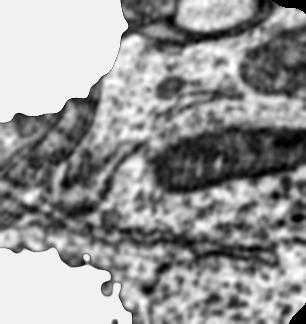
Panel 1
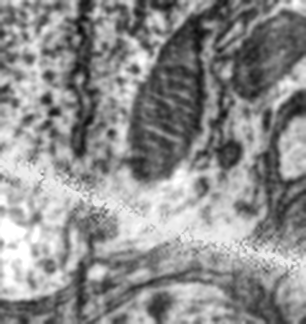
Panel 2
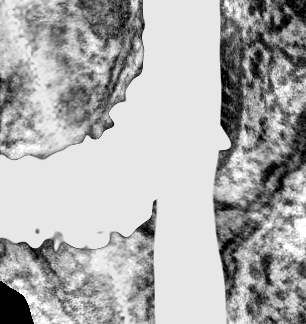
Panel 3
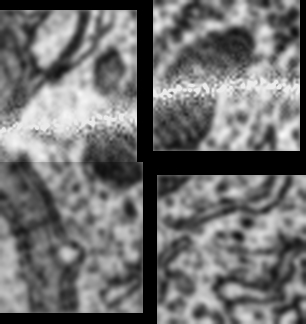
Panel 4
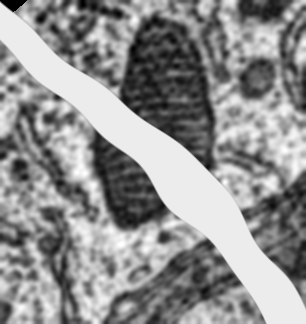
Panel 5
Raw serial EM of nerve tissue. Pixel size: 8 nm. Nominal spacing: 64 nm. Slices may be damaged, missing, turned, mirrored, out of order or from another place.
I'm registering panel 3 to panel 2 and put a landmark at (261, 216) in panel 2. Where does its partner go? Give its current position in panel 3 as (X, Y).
(5, 119)

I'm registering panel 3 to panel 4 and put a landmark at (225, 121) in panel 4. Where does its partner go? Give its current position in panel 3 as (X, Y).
(252, 113)

